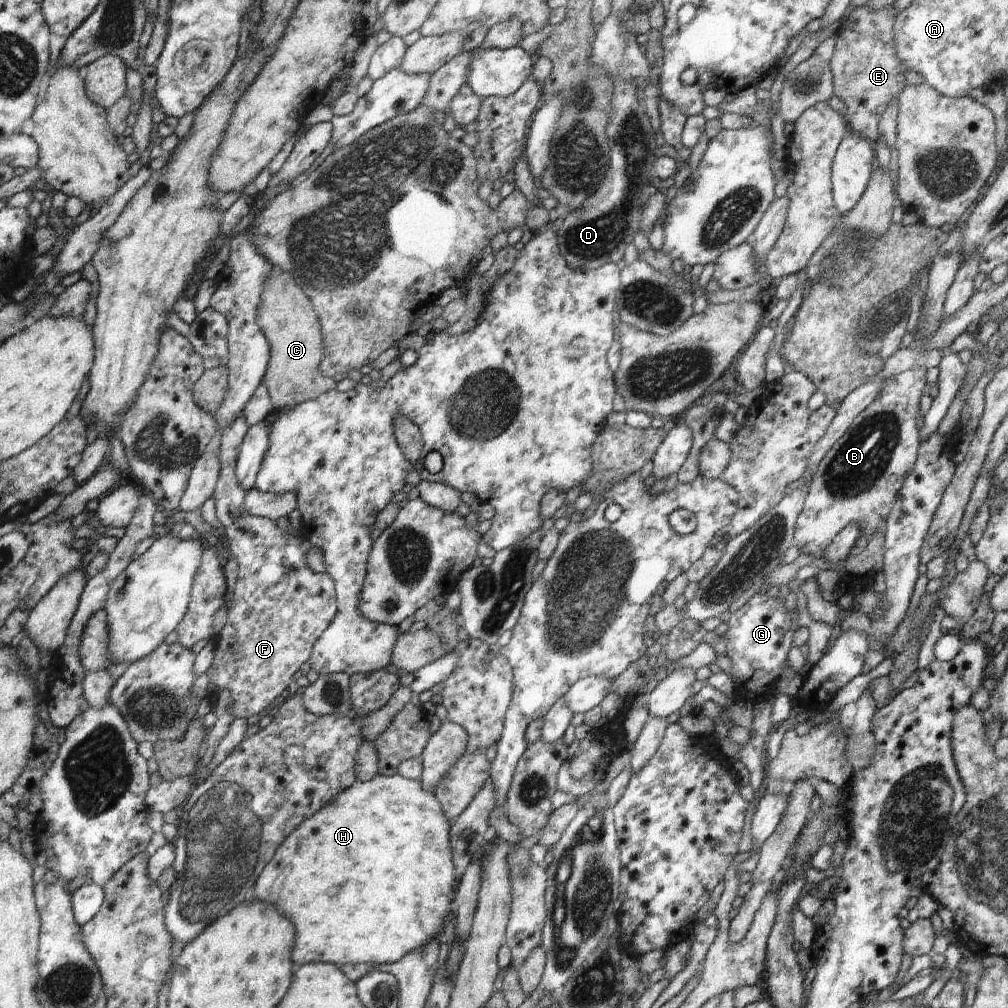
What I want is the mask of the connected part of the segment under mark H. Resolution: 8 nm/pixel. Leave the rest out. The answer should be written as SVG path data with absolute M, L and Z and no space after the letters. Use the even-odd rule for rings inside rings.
M399 775L355 781L286 836L260 872L254 899L282 910L294 922L296 942L290 960L296 967L310 963L330 963L338 968L347 964L393 964L441 936L440 930L452 918L456 891L450 828L435 795L426 792L419 781ZM326 892L350 900L326 900Z

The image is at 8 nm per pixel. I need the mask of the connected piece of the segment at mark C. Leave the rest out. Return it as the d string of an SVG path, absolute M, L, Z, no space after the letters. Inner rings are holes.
M274 267L260 298L262 304L258 308L256 322L270 346L270 359L262 385L268 390L274 409L292 409L302 402L335 390L336 380L320 372L324 342L319 320L310 298L294 282L294 278L288 272Z

